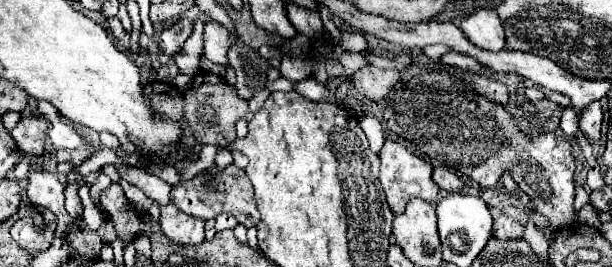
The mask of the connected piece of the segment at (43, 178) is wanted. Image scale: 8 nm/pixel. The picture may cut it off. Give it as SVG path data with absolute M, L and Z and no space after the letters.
M35 170L29 174L27 198L31 204L47 208L57 216L57 232L67 232L73 224L73 218L65 210L63 190L65 190L65 186L51 172Z

